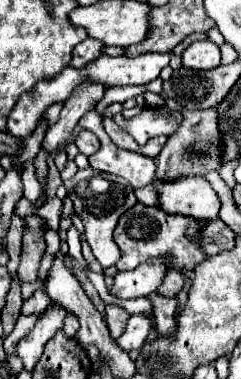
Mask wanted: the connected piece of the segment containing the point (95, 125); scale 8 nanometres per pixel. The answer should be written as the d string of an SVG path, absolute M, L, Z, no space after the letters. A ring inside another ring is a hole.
M96 110L88 112L88 116L84 116L80 120L80 126L94 132L100 138L100 150L94 152L88 160L90 166L96 172L104 172L104 174L114 174L120 176L124 180L128 180L128 184L138 190L144 188L148 184L152 184L152 176L156 170L156 164L152 158L144 156L144 154L136 154L136 152L128 152L118 148L110 136L104 132L102 128L102 118L98 116Z

